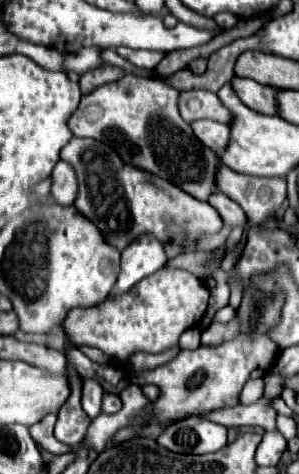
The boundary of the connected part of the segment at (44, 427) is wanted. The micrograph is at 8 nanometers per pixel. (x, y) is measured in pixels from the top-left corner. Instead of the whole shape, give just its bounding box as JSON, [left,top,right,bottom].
[29,414,72,454]

